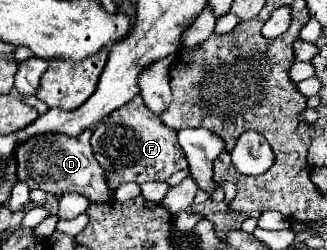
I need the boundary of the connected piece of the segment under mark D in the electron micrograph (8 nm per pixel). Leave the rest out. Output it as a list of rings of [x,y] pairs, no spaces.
[[[83,131],[79,137],[67,137],[59,133],[47,133],[39,135],[35,139],[29,139],[17,149],[17,177],[21,183],[25,183],[31,191],[43,189],[51,193],[79,193],[87,197],[89,201],[111,201],[115,191],[109,191],[105,185],[105,173],[101,171],[101,165],[93,159],[93,149],[89,145],[91,131]]]

